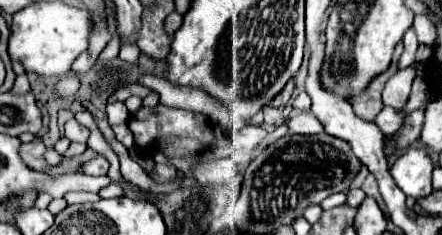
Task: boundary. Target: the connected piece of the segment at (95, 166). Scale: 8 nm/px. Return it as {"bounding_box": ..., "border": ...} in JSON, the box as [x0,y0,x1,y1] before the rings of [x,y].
{"bounding_box":[82,157,110,175],"border":[[[96,157],[96,159],[88,161],[88,163],[84,163],[82,171],[88,173],[88,175],[106,175],[108,167],[110,167],[110,163],[106,161],[106,157]]]}

